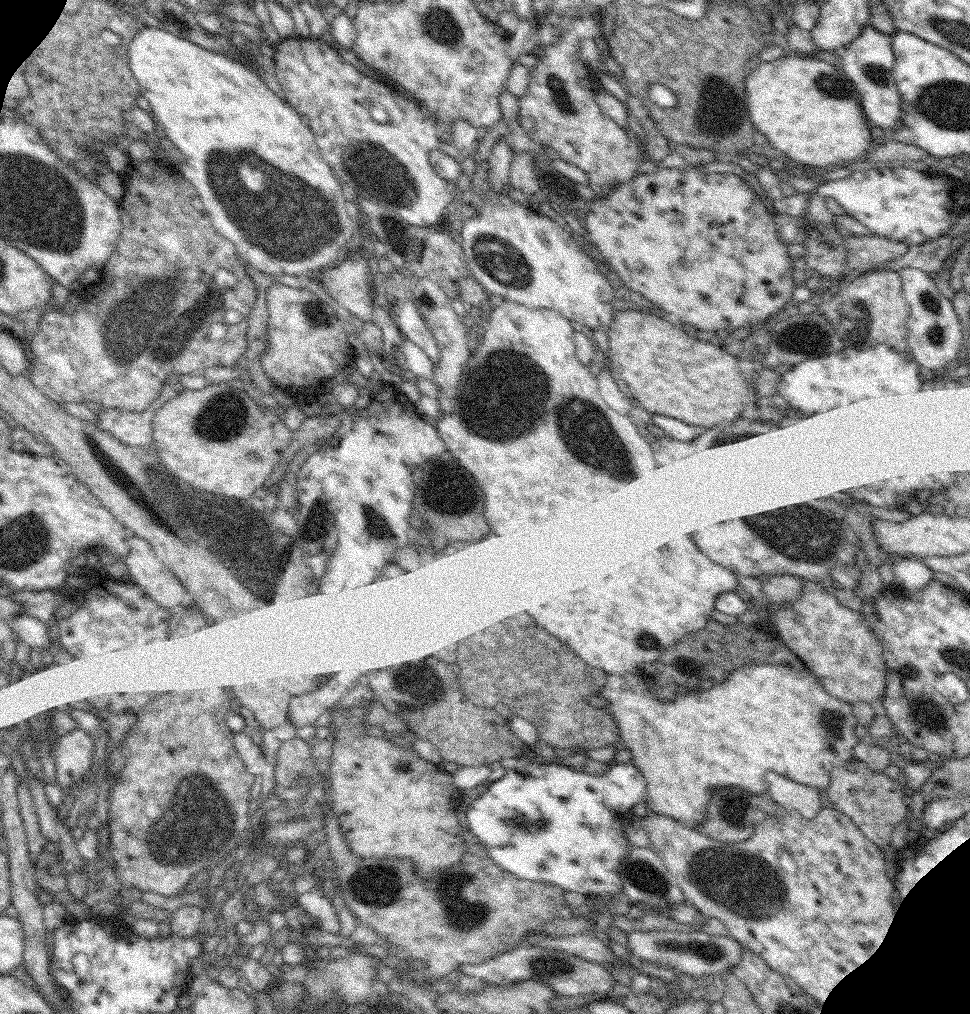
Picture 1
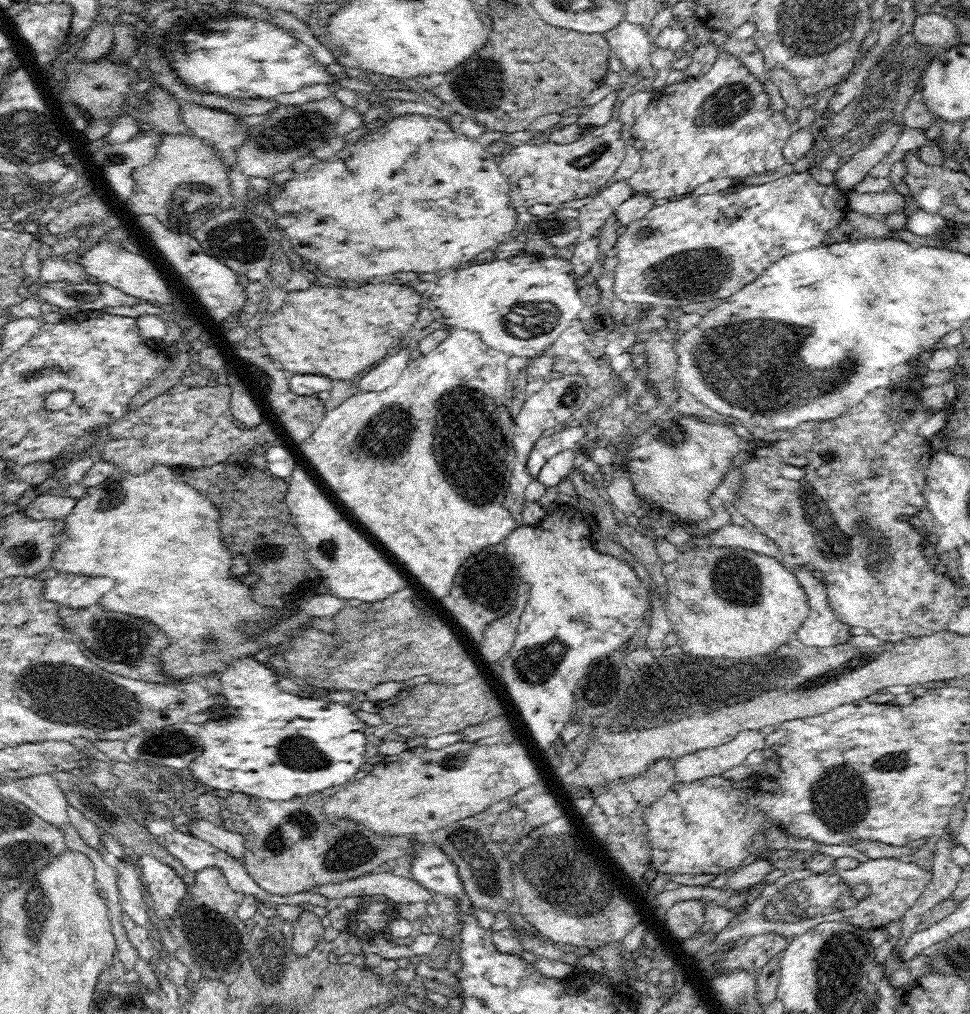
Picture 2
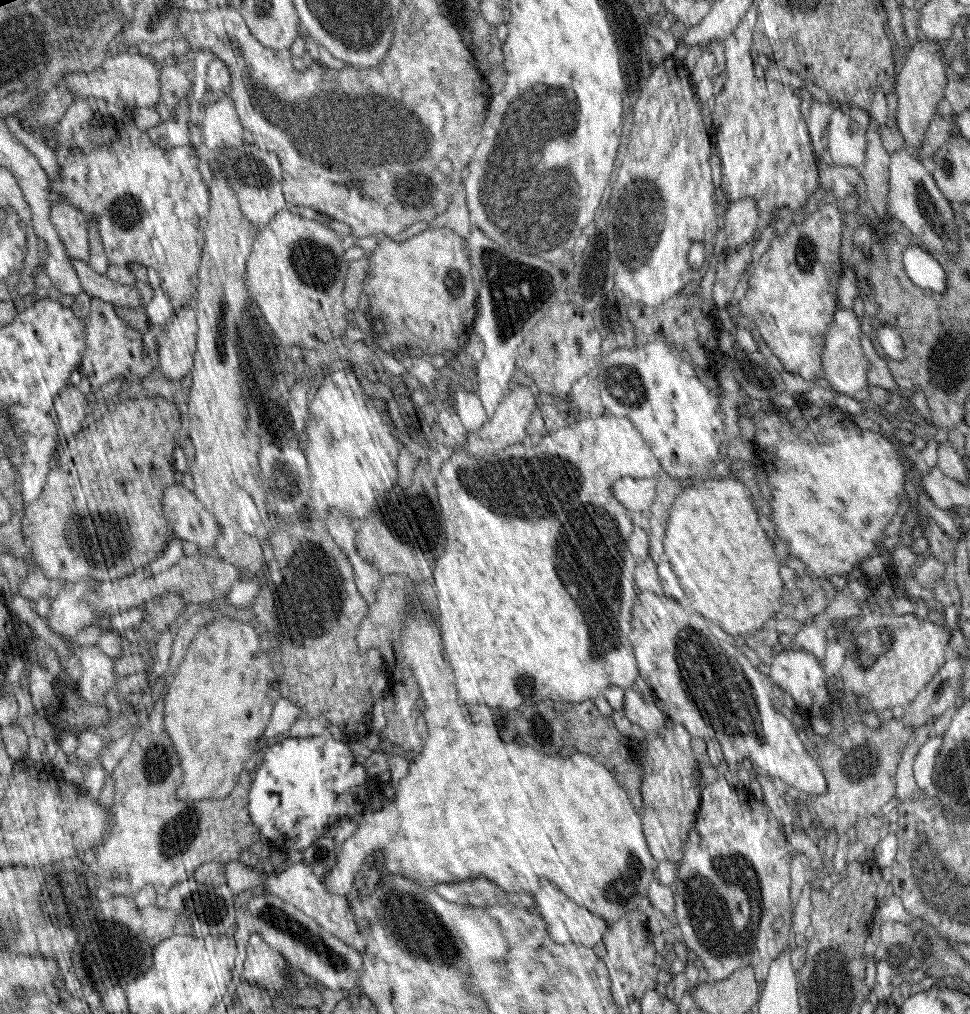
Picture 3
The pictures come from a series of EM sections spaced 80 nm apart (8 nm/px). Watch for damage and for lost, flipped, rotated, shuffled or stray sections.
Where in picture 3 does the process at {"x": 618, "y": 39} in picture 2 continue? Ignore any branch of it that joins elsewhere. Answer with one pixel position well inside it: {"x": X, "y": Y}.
{"x": 875, "y": 175}

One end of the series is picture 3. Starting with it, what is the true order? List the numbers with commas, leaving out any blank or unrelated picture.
3, 1, 2

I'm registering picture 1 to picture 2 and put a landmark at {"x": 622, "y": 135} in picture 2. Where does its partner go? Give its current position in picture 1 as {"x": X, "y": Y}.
{"x": 545, "y": 62}

